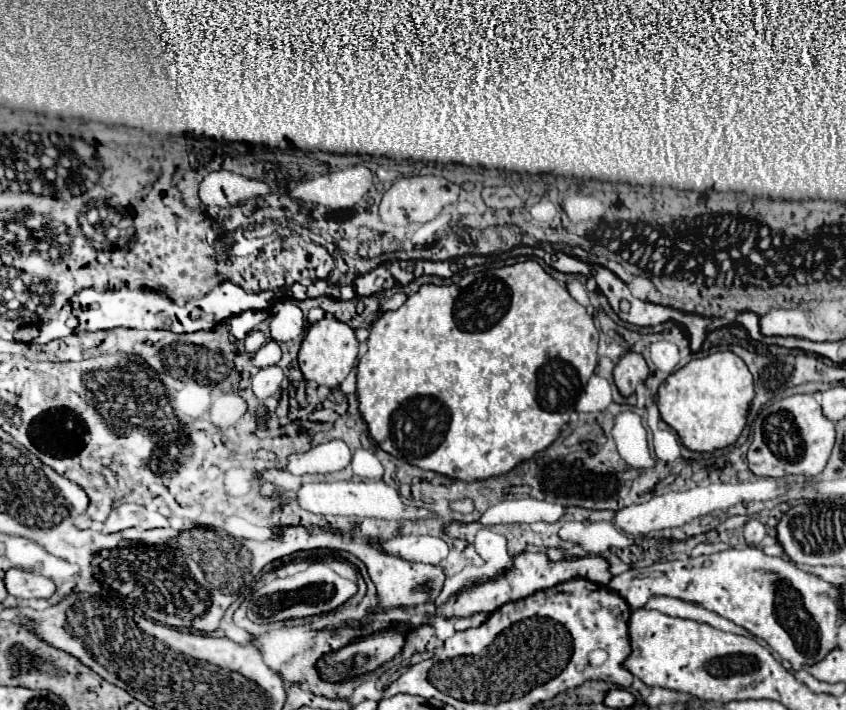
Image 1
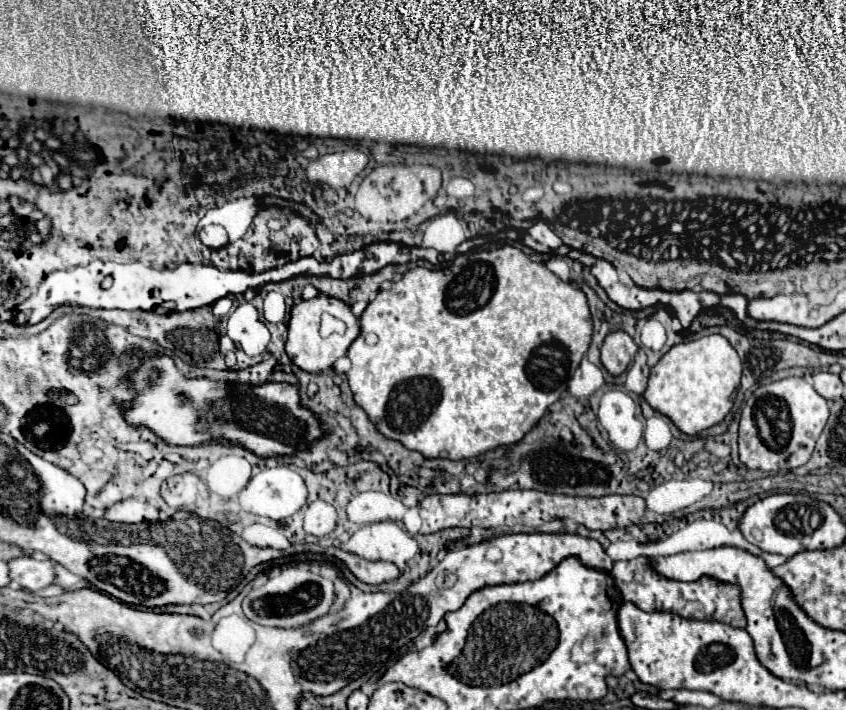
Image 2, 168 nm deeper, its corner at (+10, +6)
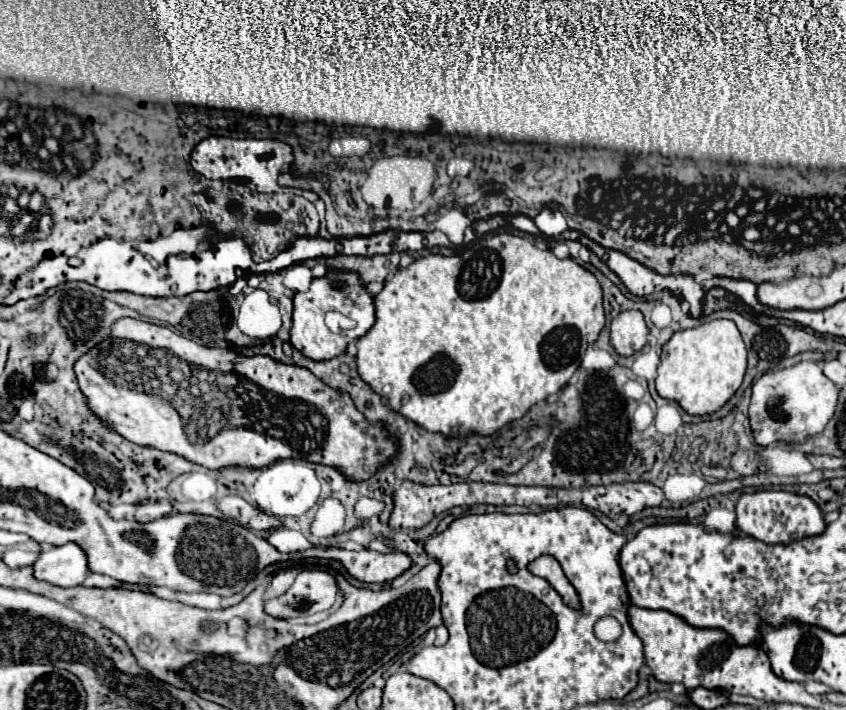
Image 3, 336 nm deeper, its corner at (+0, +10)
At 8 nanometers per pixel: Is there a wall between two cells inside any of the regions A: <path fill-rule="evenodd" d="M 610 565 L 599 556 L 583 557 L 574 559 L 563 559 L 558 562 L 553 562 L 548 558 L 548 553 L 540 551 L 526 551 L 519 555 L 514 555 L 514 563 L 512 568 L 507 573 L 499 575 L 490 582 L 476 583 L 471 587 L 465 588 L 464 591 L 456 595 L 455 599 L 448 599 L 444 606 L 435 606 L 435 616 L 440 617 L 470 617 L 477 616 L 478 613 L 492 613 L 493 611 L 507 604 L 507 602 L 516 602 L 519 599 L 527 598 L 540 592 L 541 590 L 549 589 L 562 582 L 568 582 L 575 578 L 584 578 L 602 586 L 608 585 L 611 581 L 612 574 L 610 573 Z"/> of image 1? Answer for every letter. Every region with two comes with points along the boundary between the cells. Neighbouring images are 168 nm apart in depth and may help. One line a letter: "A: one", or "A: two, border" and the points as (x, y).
A: one

